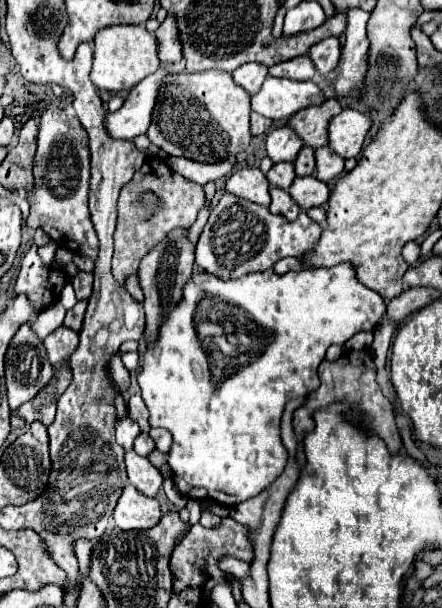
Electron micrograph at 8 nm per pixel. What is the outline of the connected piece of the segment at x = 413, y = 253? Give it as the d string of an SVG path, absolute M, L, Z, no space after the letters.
M408 242L408 244L404 246L402 254L404 254L404 258L406 258L408 264L418 262L418 258L420 258L420 244L416 244L416 242Z

